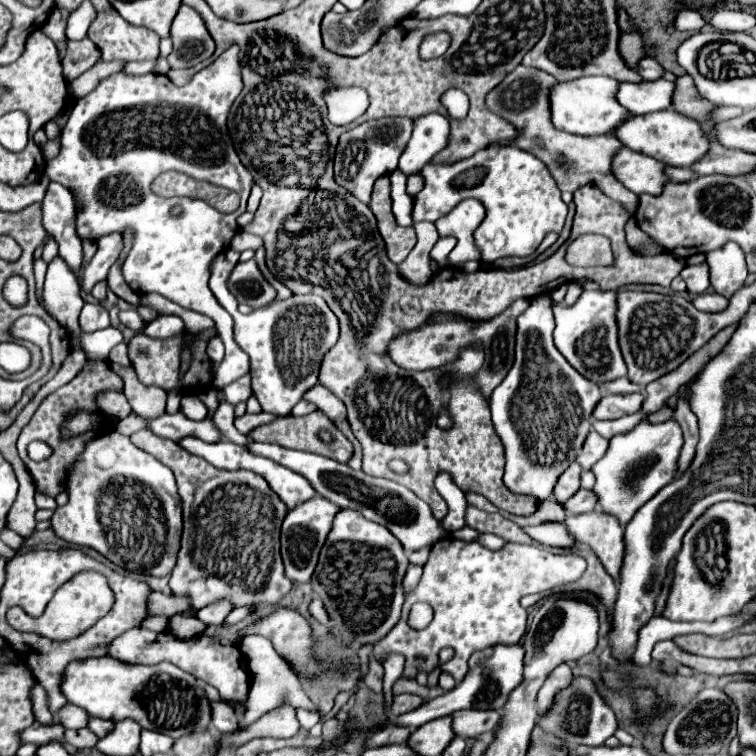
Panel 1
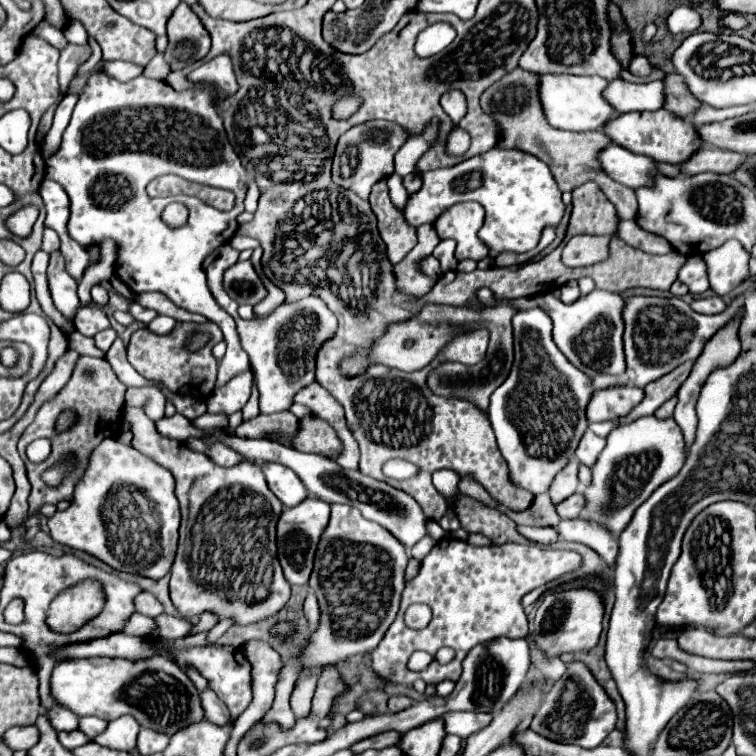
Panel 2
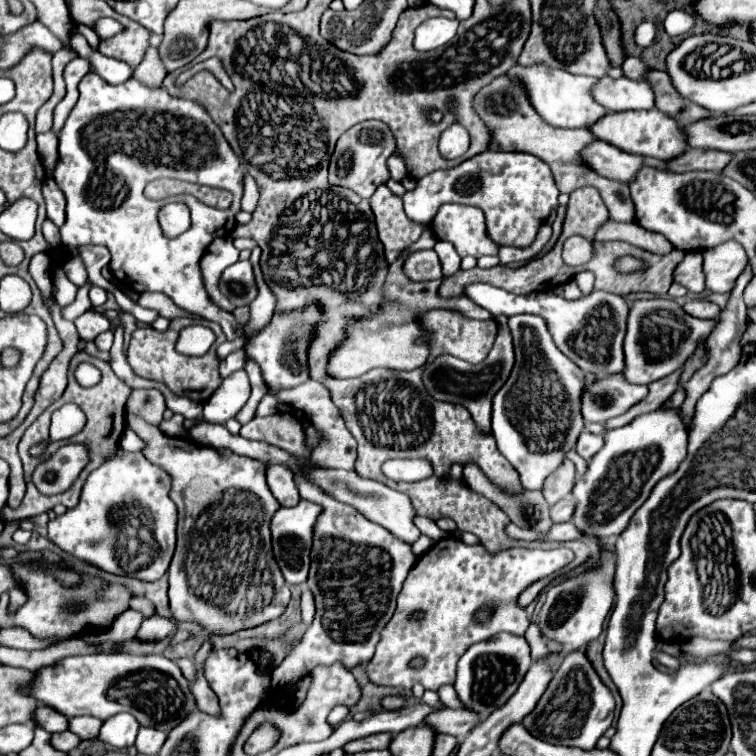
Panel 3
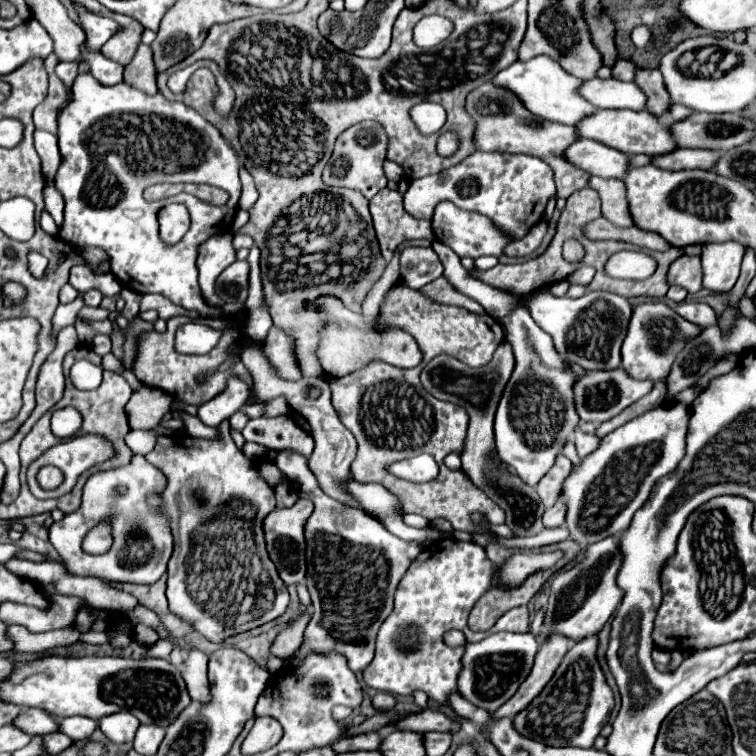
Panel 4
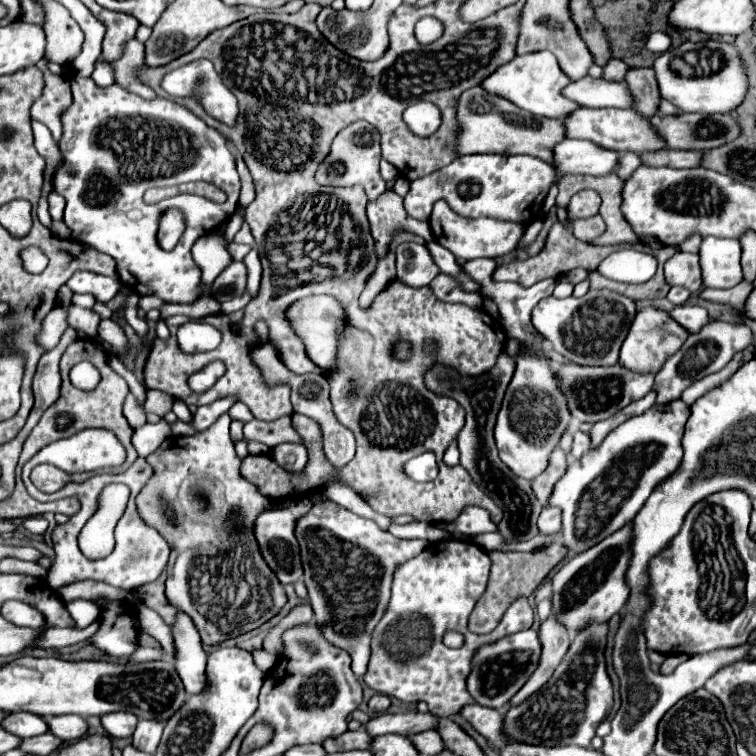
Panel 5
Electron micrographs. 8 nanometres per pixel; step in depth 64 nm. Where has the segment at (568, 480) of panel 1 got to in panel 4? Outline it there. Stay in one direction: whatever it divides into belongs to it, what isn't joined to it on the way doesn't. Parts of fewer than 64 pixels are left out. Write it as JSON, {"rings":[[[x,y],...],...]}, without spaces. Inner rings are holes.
{"rings":[[[558,454],[554,466],[546,472],[546,476],[536,484],[536,492],[542,500],[542,504],[546,508],[550,508],[558,496],[560,496],[560,488],[562,488],[562,482],[566,480],[568,472],[570,472],[570,460],[564,456],[564,454]]]}

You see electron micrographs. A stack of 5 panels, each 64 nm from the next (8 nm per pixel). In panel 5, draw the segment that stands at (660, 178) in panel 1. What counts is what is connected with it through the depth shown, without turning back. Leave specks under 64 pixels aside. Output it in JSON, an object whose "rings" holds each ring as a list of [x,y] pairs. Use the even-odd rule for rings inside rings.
{"rings":[[[560,140],[554,146],[554,172],[556,180],[544,200],[542,213],[548,214],[548,210],[554,206],[556,194],[558,194],[558,182],[560,176],[568,174],[590,174],[590,176],[606,176],[614,172],[618,164],[618,152],[600,148],[598,144],[592,144],[588,140]]]}

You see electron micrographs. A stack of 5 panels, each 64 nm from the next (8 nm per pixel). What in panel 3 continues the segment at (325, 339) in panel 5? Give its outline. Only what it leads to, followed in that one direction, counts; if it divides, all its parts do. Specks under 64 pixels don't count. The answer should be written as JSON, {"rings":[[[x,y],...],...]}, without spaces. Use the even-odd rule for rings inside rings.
{"rings":[[[432,230],[424,232],[418,241],[414,242],[406,248],[398,260],[394,264],[390,264],[388,268],[388,276],[382,288],[384,294],[384,304],[380,304],[380,308],[376,312],[372,312],[372,316],[360,316],[360,318],[352,318],[348,320],[348,334],[346,340],[342,344],[338,344],[330,356],[328,356],[328,374],[334,378],[356,378],[376,366],[384,366],[384,368],[392,368],[392,370],[414,370],[420,368],[426,358],[428,358],[428,344],[418,344],[416,338],[422,336],[416,316],[420,312],[432,310],[432,308],[450,308],[456,312],[462,312],[470,318],[478,318],[478,320],[488,320],[494,318],[490,316],[484,308],[480,308],[478,304],[474,304],[468,296],[450,296],[444,298],[438,294],[442,280],[432,280],[432,282],[422,282],[422,284],[414,284],[406,278],[406,274],[402,272],[402,262],[406,260],[408,254],[412,250],[433,249],[437,240]]]}

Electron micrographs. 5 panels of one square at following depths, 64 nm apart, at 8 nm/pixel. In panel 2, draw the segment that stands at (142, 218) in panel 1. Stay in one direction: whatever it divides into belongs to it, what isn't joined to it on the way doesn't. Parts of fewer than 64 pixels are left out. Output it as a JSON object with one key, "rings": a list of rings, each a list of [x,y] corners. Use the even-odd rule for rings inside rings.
{"rings":[[[222,54],[222,56],[212,58],[210,62],[204,62],[202,66],[198,66],[198,70],[194,70],[192,82],[198,82],[198,90],[174,92],[166,82],[150,80],[144,76],[138,76],[138,78],[122,84],[118,80],[108,78],[102,72],[94,72],[88,78],[88,82],[80,94],[80,100],[72,112],[70,124],[62,134],[60,150],[52,158],[46,160],[46,178],[58,182],[70,198],[68,236],[82,246],[100,244],[106,238],[112,240],[116,244],[116,264],[114,264],[116,276],[132,292],[136,292],[136,294],[162,292],[176,306],[180,306],[188,312],[202,314],[220,326],[220,330],[224,332],[224,340],[228,344],[226,356],[218,364],[216,386],[220,386],[220,384],[226,384],[238,372],[250,370],[250,360],[248,360],[248,354],[240,346],[234,318],[216,304],[216,300],[212,298],[212,294],[206,286],[206,274],[202,270],[202,262],[216,246],[228,242],[232,238],[232,234],[236,232],[236,228],[238,228],[236,216],[244,210],[242,200],[246,194],[248,176],[246,176],[246,170],[244,170],[238,154],[234,152],[234,148],[230,146],[230,142],[226,138],[222,120],[212,106],[212,94],[204,86],[204,82],[212,84],[218,90],[218,96],[234,94],[238,90],[230,58],[226,54]],[[162,174],[176,174],[190,182],[206,182],[208,186],[214,186],[214,188],[232,190],[236,196],[236,204],[234,204],[232,212],[220,212],[208,204],[202,204],[202,200],[198,200],[198,198],[188,198],[188,196],[150,198],[146,194],[144,184],[148,184],[150,180],[154,180]],[[170,202],[182,202],[190,210],[188,224],[178,230],[170,230],[160,218],[164,206]]]}

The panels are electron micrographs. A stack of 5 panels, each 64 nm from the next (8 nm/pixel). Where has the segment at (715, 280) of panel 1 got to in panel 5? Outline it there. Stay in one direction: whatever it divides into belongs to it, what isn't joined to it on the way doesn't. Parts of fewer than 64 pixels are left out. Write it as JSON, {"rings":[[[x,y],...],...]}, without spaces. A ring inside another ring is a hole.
{"rings":[[[706,236],[700,244],[700,266],[706,288],[734,288],[744,280],[740,242]]]}

